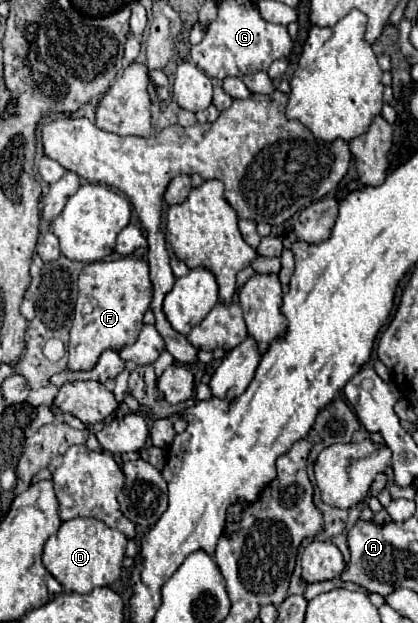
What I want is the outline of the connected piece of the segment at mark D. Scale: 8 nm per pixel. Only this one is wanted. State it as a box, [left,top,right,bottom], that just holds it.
[42,518,128,594]

